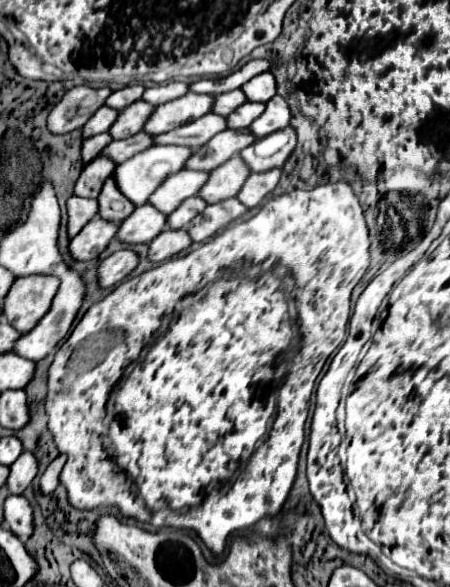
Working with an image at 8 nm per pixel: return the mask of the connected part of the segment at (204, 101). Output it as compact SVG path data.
M189 92L189 94L185 94L177 100L171 100L171 102L165 102L161 106L157 106L153 116L145 124L145 132L153 134L153 136L169 132L177 126L183 126L191 120L197 120L197 118L209 114L213 104L215 104L213 94Z

